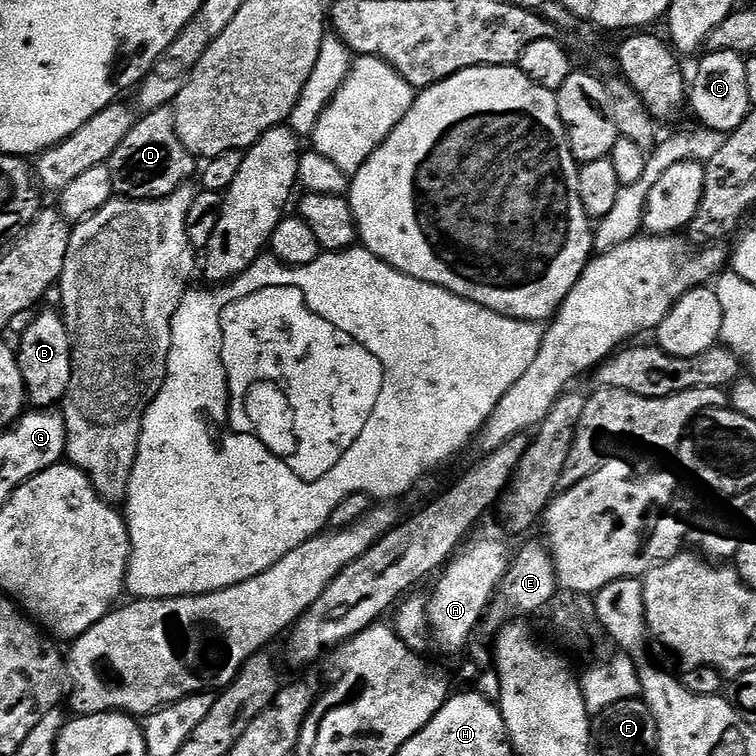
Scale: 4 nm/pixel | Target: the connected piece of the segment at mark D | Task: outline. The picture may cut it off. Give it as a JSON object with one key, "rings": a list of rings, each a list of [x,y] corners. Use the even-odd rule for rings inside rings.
{"rings":[[[172,106],[159,108],[153,112],[144,112],[137,119],[130,134],[126,134],[126,138],[122,138],[122,146],[118,146],[118,150],[114,150],[114,154],[108,159],[107,166],[110,170],[113,193],[117,197],[130,200],[163,200],[165,196],[174,194],[174,190],[178,190],[183,184],[189,183],[198,172],[197,157],[192,156],[178,138],[176,109]]]}

